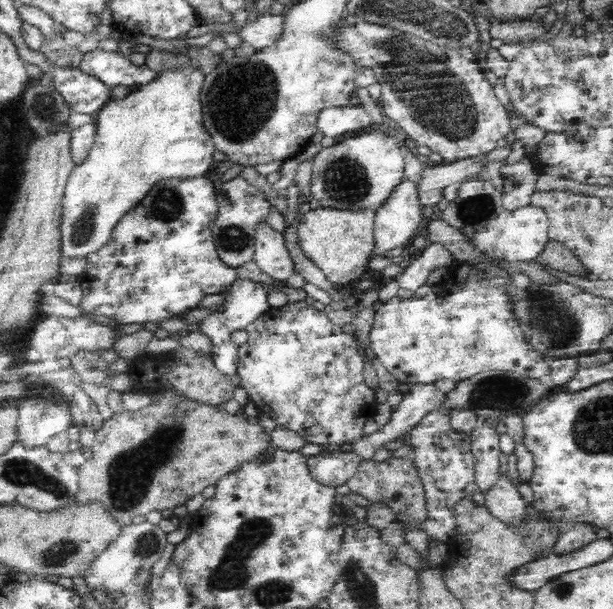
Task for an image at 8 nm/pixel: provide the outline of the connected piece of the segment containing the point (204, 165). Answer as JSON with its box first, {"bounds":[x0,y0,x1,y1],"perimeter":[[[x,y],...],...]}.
{"bounds":[62,65,217,257],"perimeter":[[[176,65],[158,72],[154,81],[133,87],[123,98],[110,98],[94,116],[96,138],[82,165],[76,165],[64,189],[62,209],[62,256],[84,257],[100,249],[117,221],[139,203],[158,181],[169,177],[196,177],[210,169],[217,148],[204,126],[201,91],[205,76],[197,65]]]}

